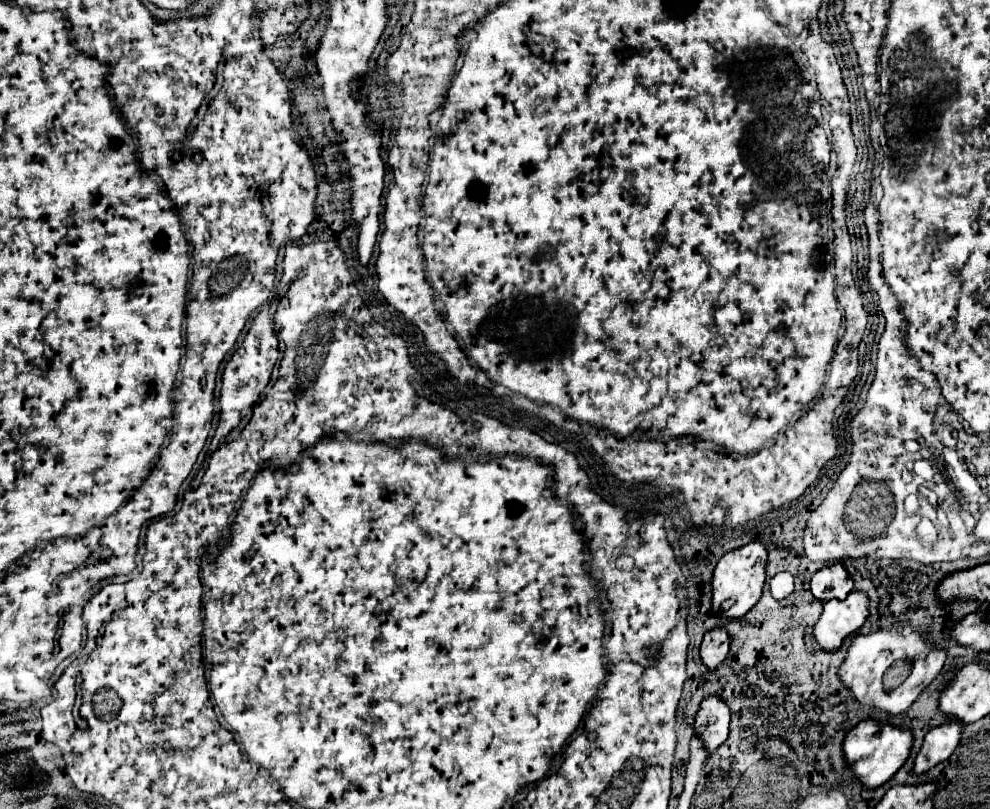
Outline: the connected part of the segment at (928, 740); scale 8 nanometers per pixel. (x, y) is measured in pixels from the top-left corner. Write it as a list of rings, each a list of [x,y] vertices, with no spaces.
[[[956,720],[932,728],[924,738],[920,754],[916,756],[914,772],[922,774],[922,772],[930,770],[932,766],[944,762],[960,744],[962,728],[964,728],[964,724],[958,724]]]

